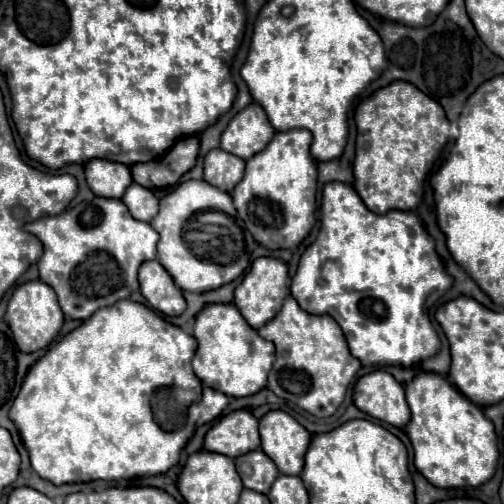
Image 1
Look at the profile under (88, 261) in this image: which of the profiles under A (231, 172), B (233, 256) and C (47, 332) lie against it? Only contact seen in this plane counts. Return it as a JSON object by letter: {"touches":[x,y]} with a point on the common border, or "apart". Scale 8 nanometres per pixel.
{"A":"apart","B":{"touches":[158,238]},"C":{"touches":[56,295]}}

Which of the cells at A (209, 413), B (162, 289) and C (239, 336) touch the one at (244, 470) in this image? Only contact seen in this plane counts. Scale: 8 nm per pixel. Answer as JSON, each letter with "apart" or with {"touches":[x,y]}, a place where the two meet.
{"A":"apart","B":"apart","C":"apart"}

